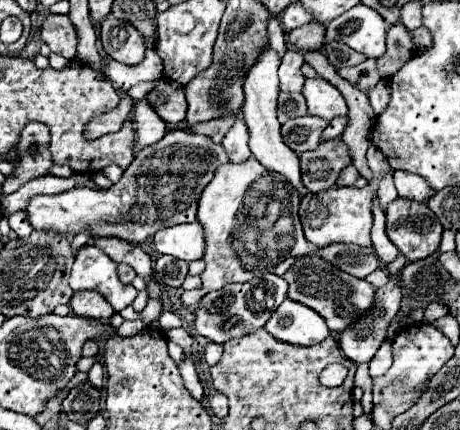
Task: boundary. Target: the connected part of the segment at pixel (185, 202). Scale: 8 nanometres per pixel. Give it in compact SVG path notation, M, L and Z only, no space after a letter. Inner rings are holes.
M171 130L161 142L137 152L121 180L109 190L73 188L55 196L33 196L25 214L37 232L85 232L91 238L113 236L139 244L161 228L195 222L201 190L211 182L215 166L223 164L223 160L227 160L227 152L221 144L213 144L207 136L189 130ZM153 166L189 166L193 170L187 174L153 174Z

